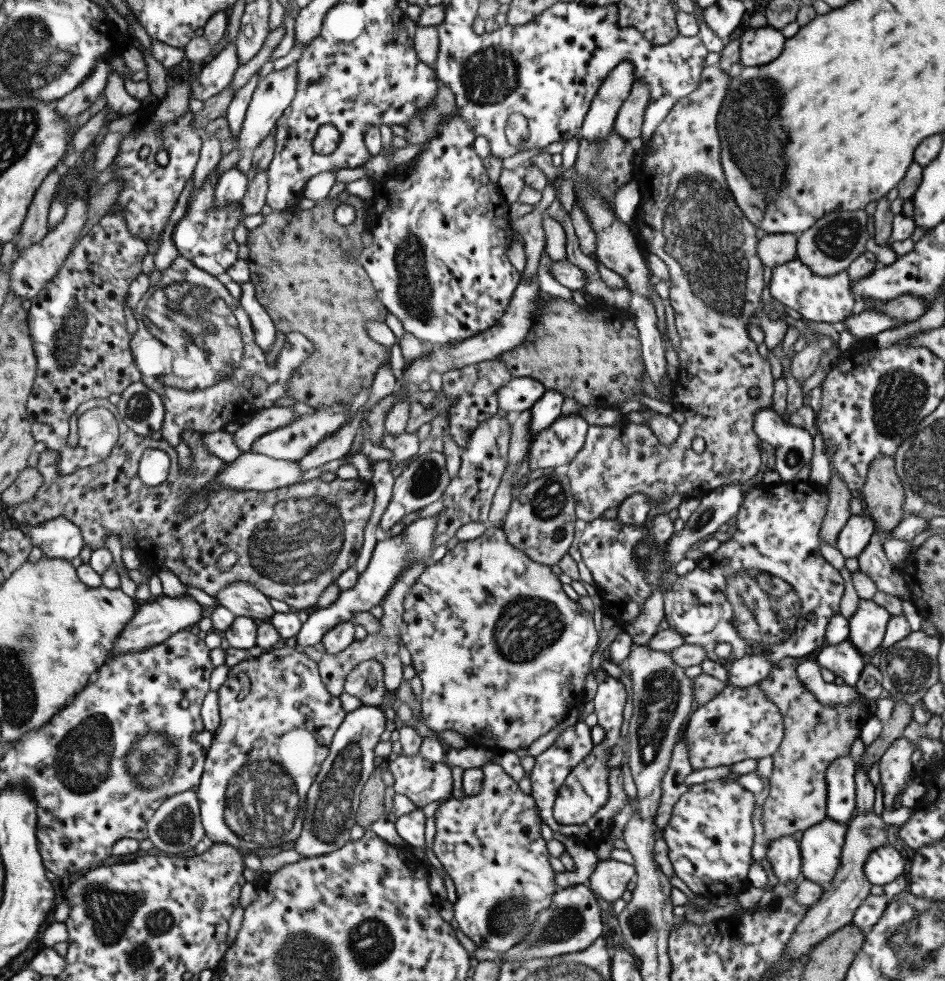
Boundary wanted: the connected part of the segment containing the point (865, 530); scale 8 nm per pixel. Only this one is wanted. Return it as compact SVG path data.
M864 514L851 515L838 534L836 547L846 558L858 558L875 533L875 522Z

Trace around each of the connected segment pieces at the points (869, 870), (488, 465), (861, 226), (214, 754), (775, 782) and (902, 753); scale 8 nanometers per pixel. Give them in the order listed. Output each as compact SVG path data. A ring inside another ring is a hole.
M888 842L868 856L864 862L864 875L872 885L884 887L904 875L906 862L908 860Z
M496 415L477 427L472 436L468 438L466 446L461 449L461 466L458 477L451 480L442 494L445 510L436 516L438 520L436 520L432 548L454 538L456 531L463 524L478 521L487 523L494 494L498 490L509 462L511 436L511 419Z
M864 209L855 211L836 211L825 214L802 233L797 234L798 259L810 270L821 277L834 276L844 272L848 266L863 252L866 252L866 244L870 238L868 232L868 215Z
M284 647L264 651L257 657L248 656L246 660L228 668L228 676L219 688L220 726L213 733L210 748L206 752L205 767L202 773L197 797L200 801L201 822L206 831L208 843L223 842L241 850L243 856L249 854L268 854L270 851L293 849L300 857L316 857L335 852L351 842L350 833L357 824L357 814L360 804L360 794L364 783L369 779L379 761L374 753L376 744L380 742L380 735L386 727L385 714L380 706L362 705L351 713L344 712L338 696L332 696L324 686L319 675L319 668L315 660L310 660L306 653L297 648Z
M784 657L758 683L766 697L778 705L783 718L783 739L772 756L773 772L768 777L770 791L762 808L764 833L769 844L784 836L800 836L827 818L826 769L834 759L850 753L862 725L873 716L860 702L836 706L818 702L800 682L796 674L798 665L797 658Z
M900 734L898 740L884 751L879 760L880 785L883 789L883 804L893 810L898 793L904 792L914 771L911 758L916 744Z

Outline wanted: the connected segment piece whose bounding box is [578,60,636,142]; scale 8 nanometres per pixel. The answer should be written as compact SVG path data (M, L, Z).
M624 60L600 84L592 104L582 122L578 138L598 142L610 135L622 103L628 98L636 80L634 64Z

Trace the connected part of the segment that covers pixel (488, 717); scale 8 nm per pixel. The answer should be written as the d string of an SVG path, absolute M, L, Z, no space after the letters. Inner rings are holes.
M488 525L482 536L470 541L460 541L454 548L448 549L442 559L426 565L426 569L404 597L402 622L401 640L409 650L416 676L423 684L418 699L421 702L422 725L426 734L438 736L443 730L454 730L466 736L472 747L486 747L495 751L528 749L534 741L560 725L566 714L574 707L584 703L584 684L587 674L591 672L590 663L599 639L594 618L578 602L564 593L558 575L552 572L550 566L537 563L524 551L508 543L506 533L501 527Z

